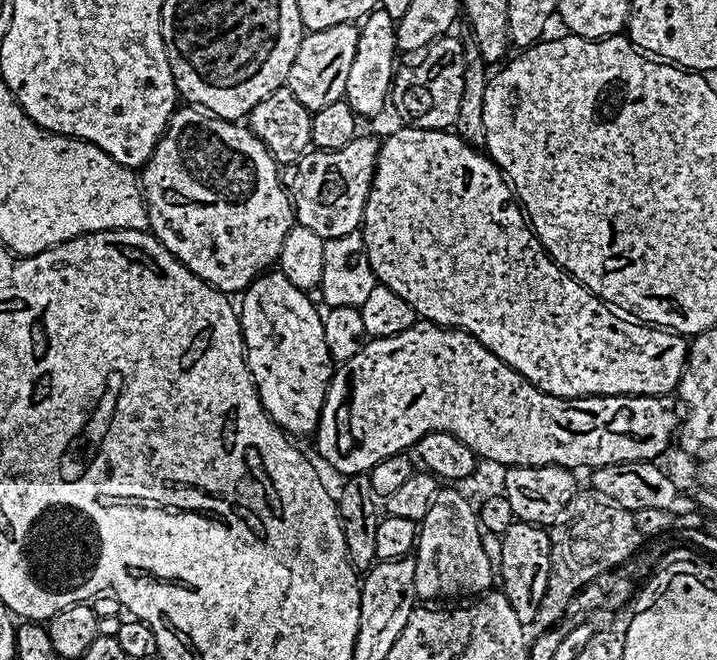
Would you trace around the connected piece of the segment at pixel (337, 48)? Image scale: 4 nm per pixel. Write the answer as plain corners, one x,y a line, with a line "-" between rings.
340,24
330,30
318,30
305,35
304,41
298,46
298,54
294,54
286,86
309,112
317,112
324,106
330,106
330,102
344,99
346,78
350,75
350,66
358,50
359,37
360,30
356,24

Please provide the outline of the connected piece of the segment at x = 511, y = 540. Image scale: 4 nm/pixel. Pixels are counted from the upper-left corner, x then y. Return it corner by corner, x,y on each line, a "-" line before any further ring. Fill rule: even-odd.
513,522
502,533
502,554
498,561
498,576
504,579
502,595
514,606
521,622
537,619
540,603
548,589
548,581
554,572
554,563
548,555
552,552
552,540
539,524

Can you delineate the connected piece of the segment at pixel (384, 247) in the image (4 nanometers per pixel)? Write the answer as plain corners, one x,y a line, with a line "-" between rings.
400,126
393,136
383,137
380,157
376,160
376,173
372,176
372,188
364,204
362,235
364,251
368,253
368,261
377,281
383,287
398,293
411,306
417,317
442,328
458,328
470,333
479,344
490,349
503,364
510,365
515,372
519,372
524,377
527,383
539,388
541,392
565,398
585,396
658,396
664,398
669,395
668,391
671,393
677,387
688,363
689,341
679,332
649,330
643,323
629,322
621,318
604,301
591,295
588,289
583,284
579,284
569,272
559,268
552,261
552,257
544,251
544,247
540,245
540,240
532,231
521,205
514,199
513,189
504,173
483,151
467,144
464,139
456,135
455,131

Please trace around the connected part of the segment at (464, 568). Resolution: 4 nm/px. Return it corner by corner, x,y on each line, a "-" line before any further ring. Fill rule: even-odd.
441,491
430,506
424,520
418,524
418,543
414,549
416,561
416,595
421,601
432,602
435,596
476,598
487,593
494,580
494,561
486,558
480,541
482,529
477,509
463,491

